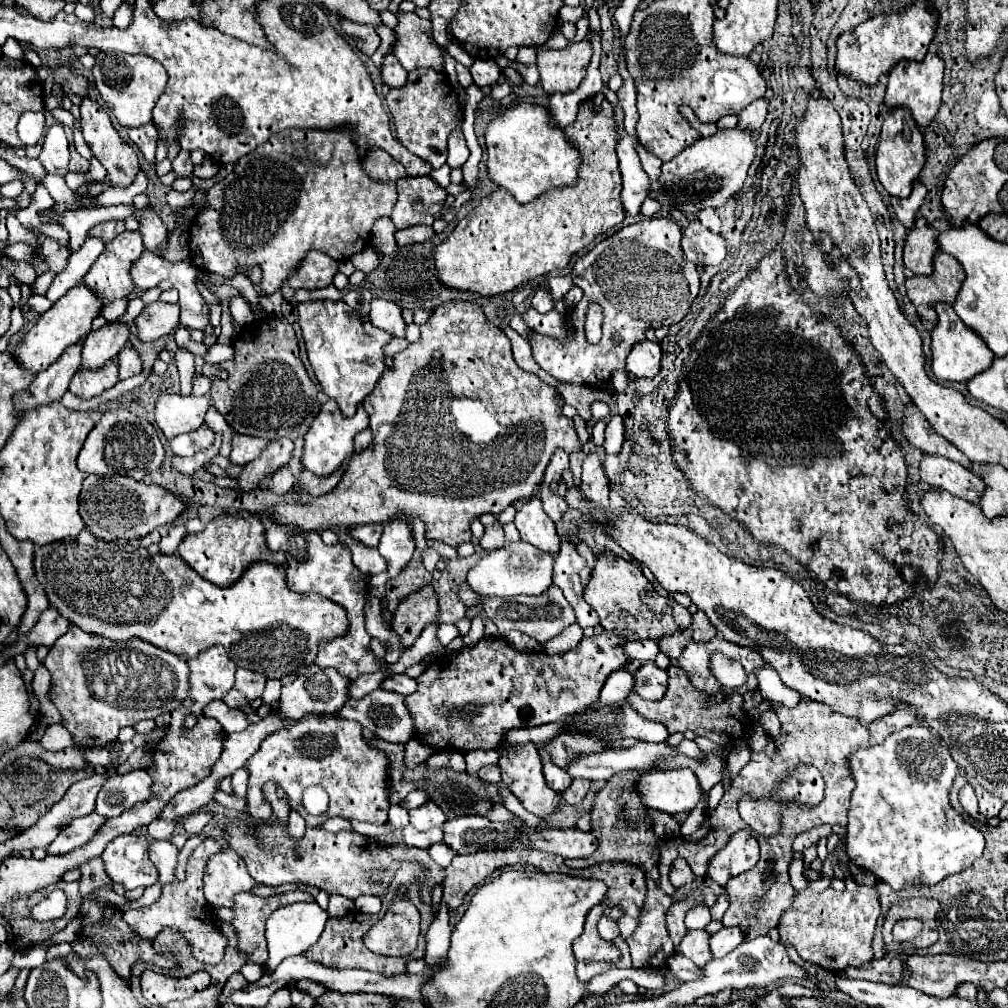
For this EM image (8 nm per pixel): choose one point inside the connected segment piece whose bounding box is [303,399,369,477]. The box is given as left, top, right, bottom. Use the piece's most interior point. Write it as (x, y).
(330, 439)

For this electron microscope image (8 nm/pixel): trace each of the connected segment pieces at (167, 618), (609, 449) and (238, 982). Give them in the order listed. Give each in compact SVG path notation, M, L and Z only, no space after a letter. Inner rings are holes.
M83 529L75 539L63 539L35 547L35 577L43 585L49 603L85 633L95 633L111 641L129 641L139 637L163 651L193 659L213 645L223 645L229 659L243 669L267 673L269 679L281 679L309 667L321 643L341 637L347 631L345 607L323 599L319 593L295 593L287 587L287 573L279 565L251 563L241 579L231 587L217 587L201 579L179 555L151 555L145 547L107 543Z
M613 415L605 431L605 443L603 443L605 453L619 453L623 441L625 441L625 421L621 415Z
M233 973L229 977L229 983L225 983L225 987L223 987L223 995L231 995L233 991L239 991L243 987L247 987L247 981L243 979L243 975L241 973Z

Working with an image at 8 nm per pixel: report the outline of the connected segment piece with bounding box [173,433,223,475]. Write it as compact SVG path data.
M215 433L215 441L213 441L213 445L211 445L209 449L201 450L195 453L193 457L173 457L173 467L175 467L177 471L181 471L183 475L193 475L193 473L199 471L209 459L213 459L213 457L219 453L221 443L223 443L223 435L221 435L221 433Z

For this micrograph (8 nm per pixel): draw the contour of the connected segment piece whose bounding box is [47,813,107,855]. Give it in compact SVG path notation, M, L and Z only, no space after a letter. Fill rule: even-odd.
M91 813L79 819L73 819L61 833L59 837L47 847L49 855L67 855L77 847L87 845L93 835L99 831L99 827L103 827L103 823L107 821L107 817L99 815L99 813Z

